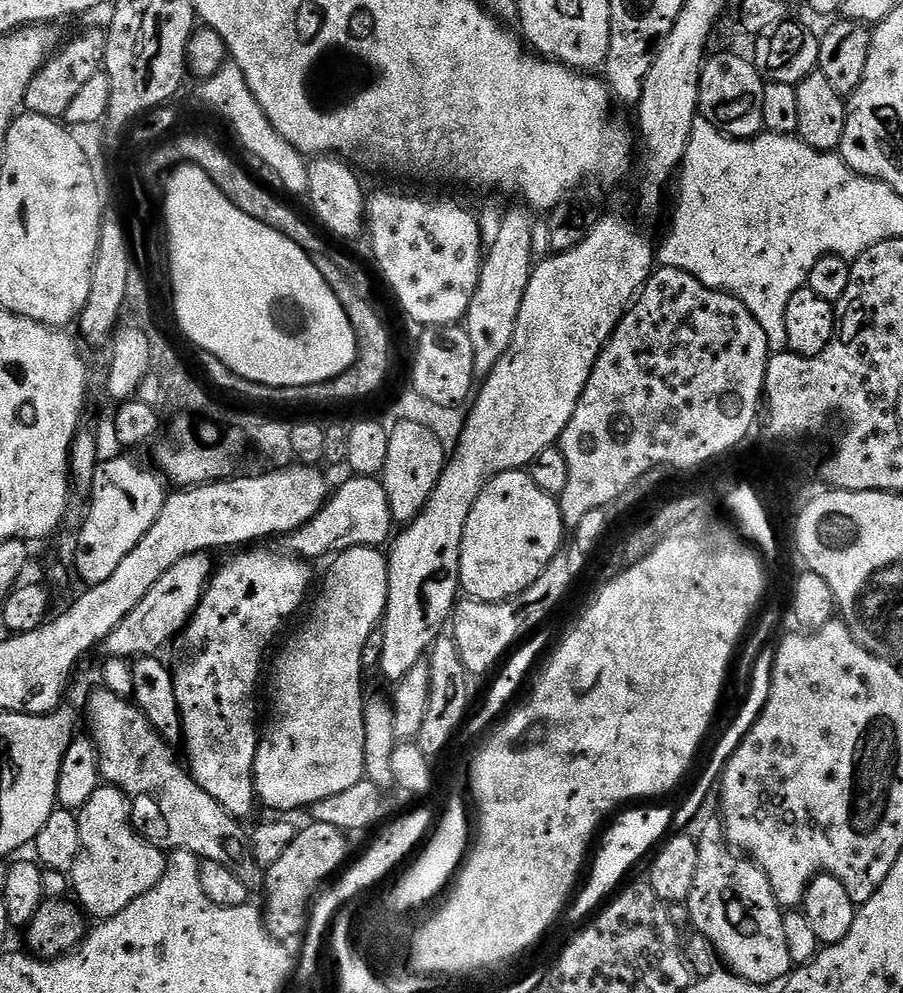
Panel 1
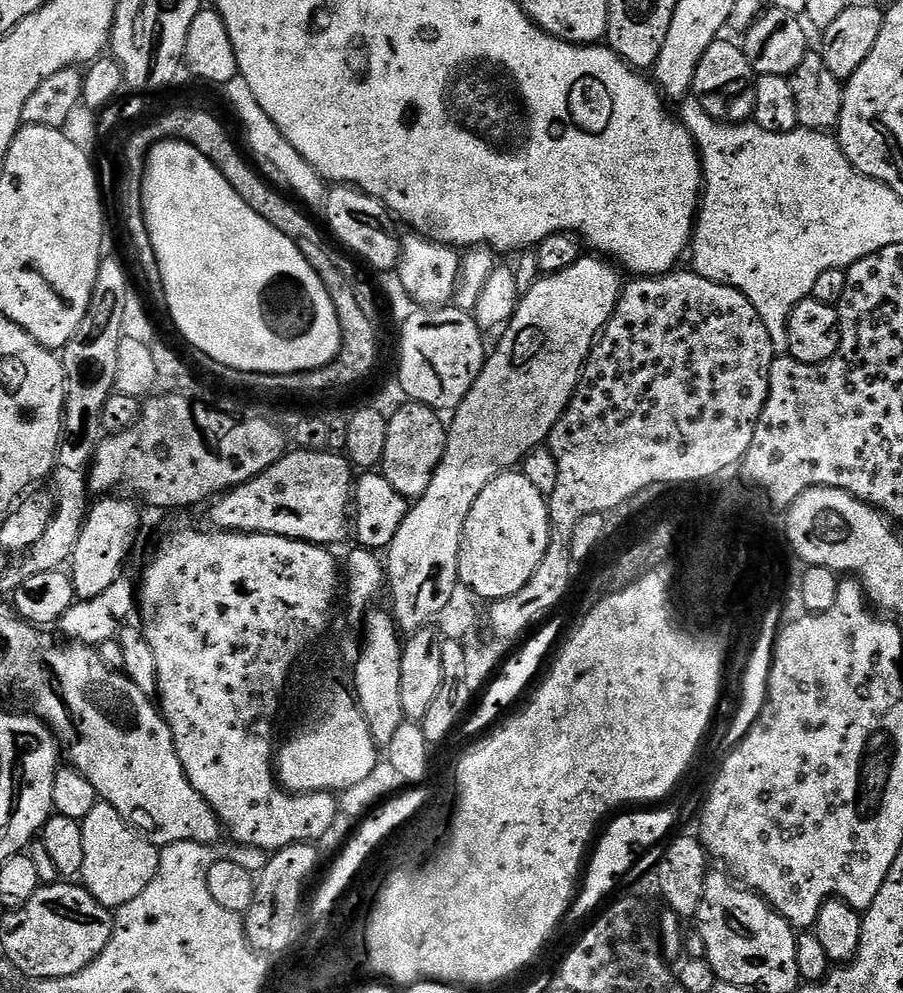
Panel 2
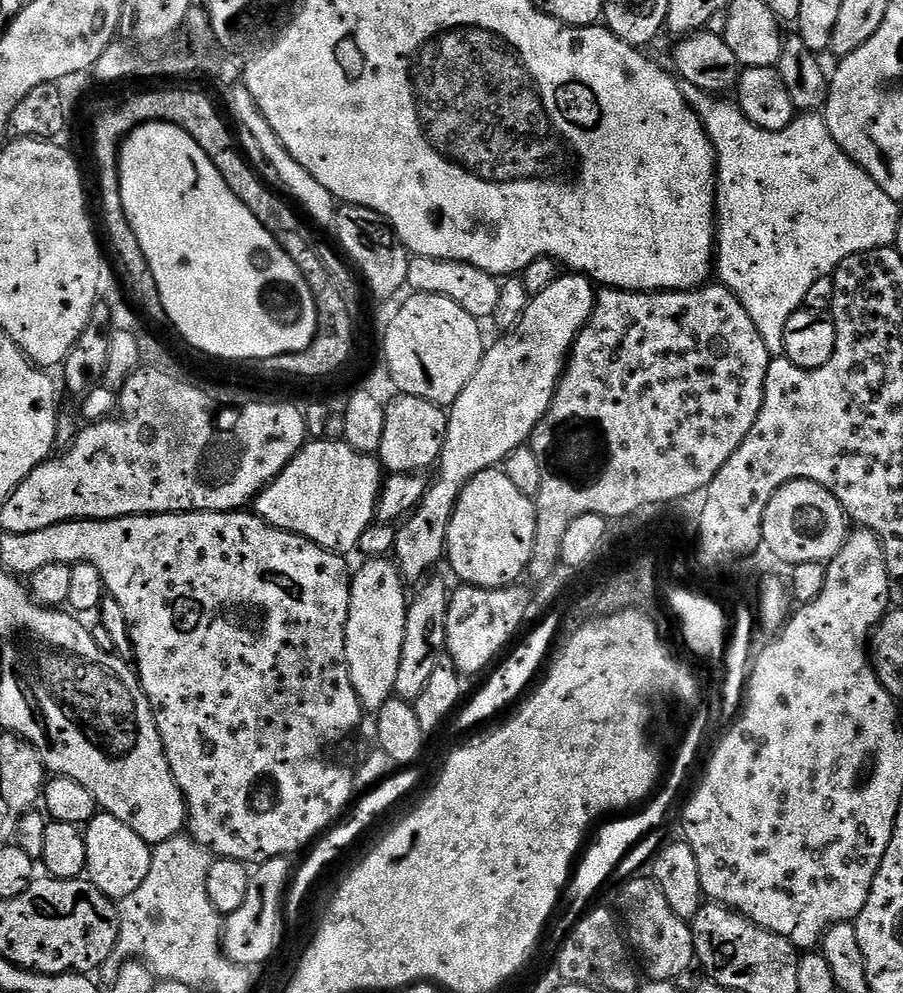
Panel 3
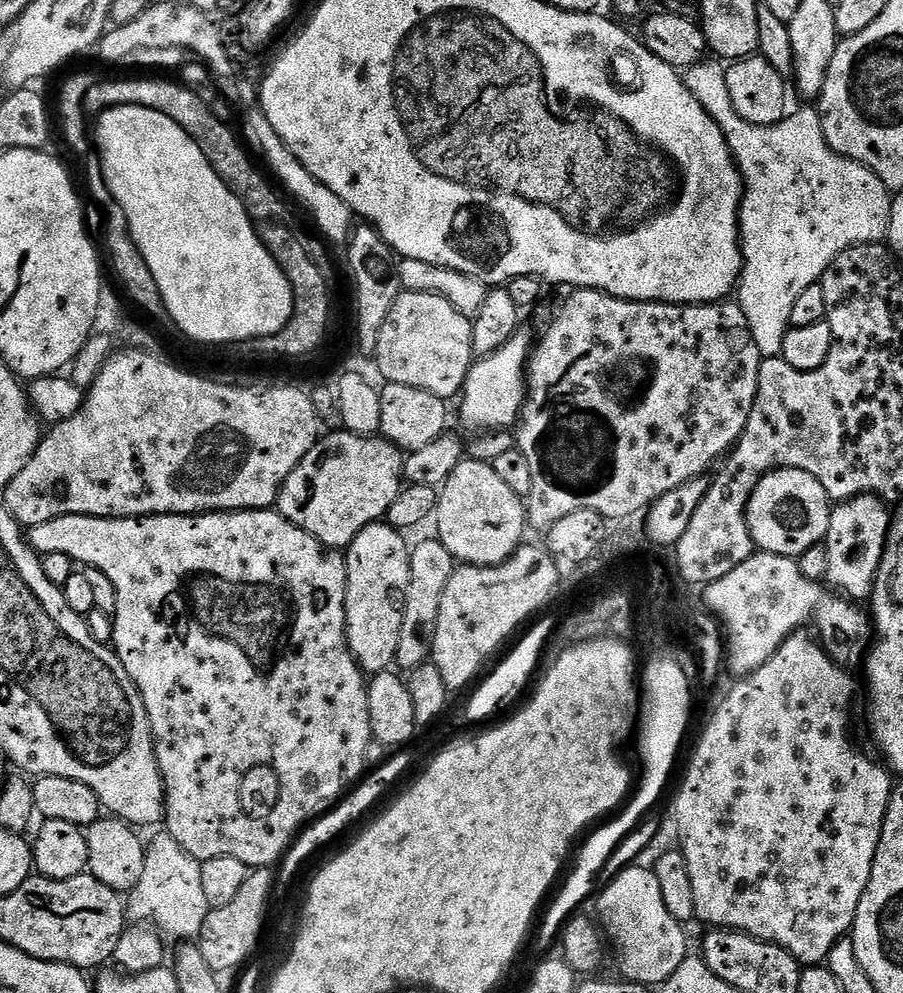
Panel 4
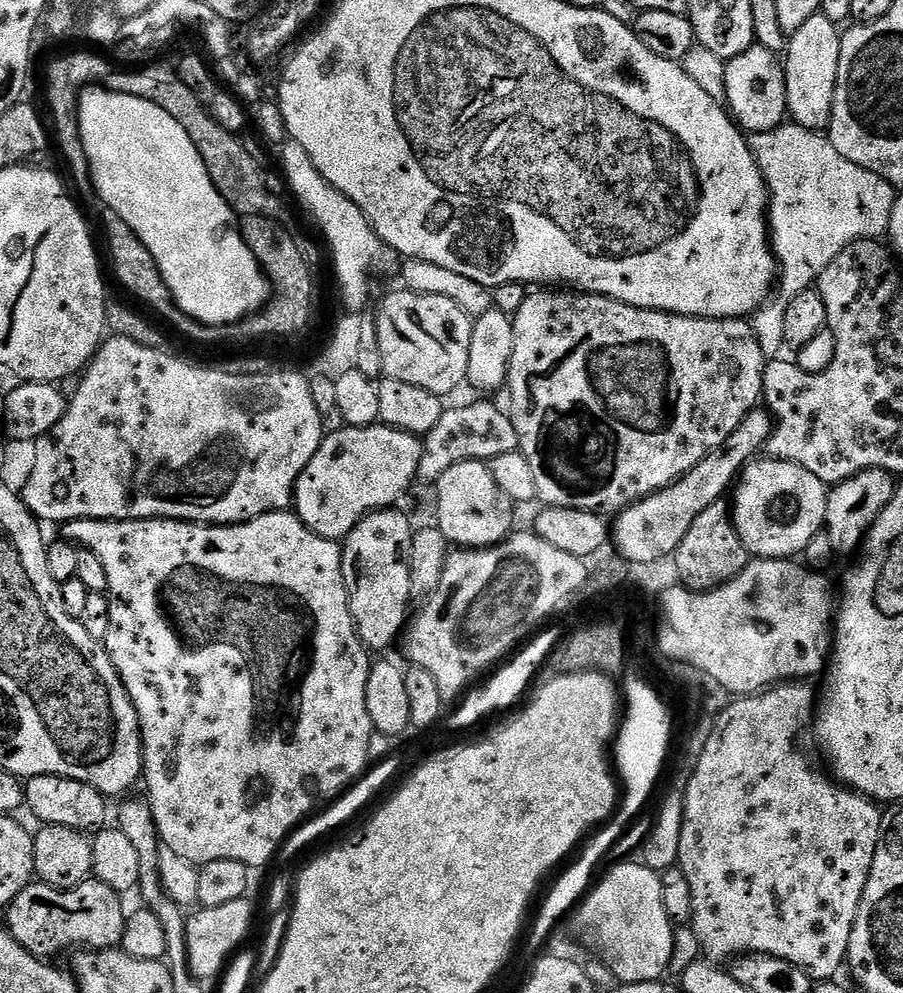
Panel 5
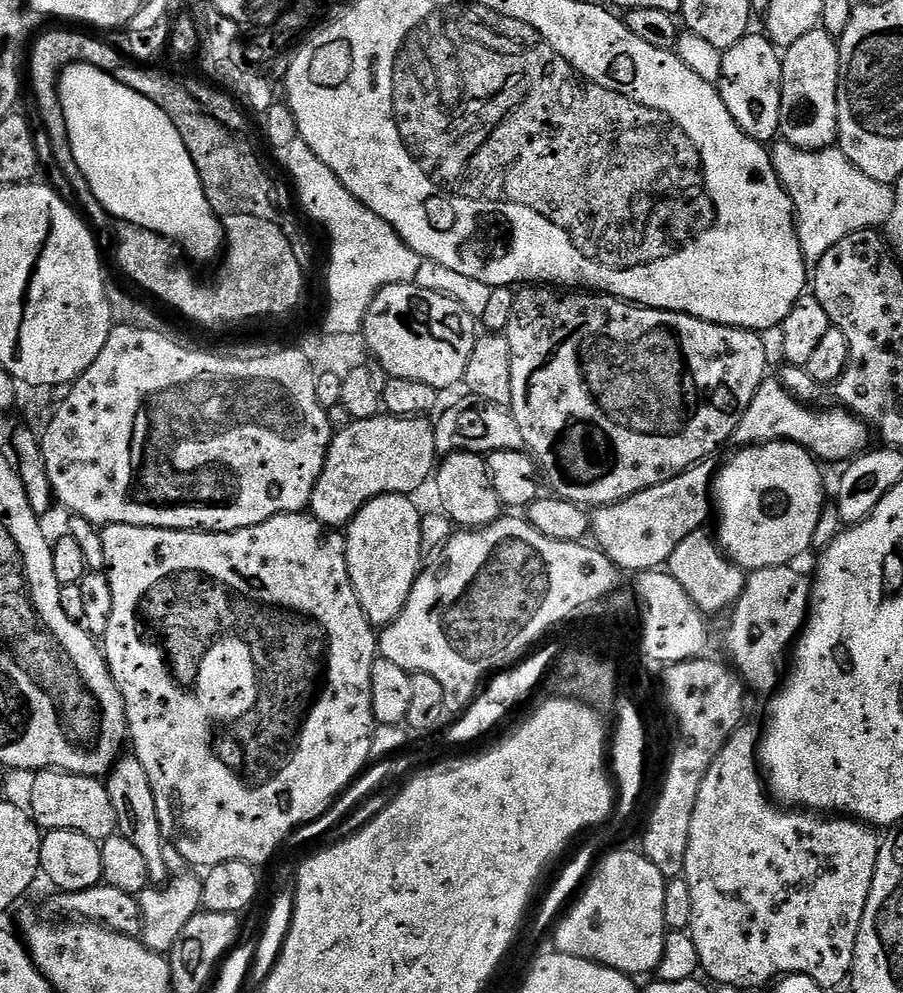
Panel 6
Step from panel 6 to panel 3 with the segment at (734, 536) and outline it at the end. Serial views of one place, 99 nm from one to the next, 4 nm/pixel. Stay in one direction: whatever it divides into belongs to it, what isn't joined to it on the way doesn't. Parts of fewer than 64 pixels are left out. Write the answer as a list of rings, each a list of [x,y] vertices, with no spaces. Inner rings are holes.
[[[792,480],[783,488],[776,491],[776,495],[770,498],[770,502],[764,511],[764,535],[762,540],[770,544],[771,549],[778,556],[791,562],[802,560],[818,560],[827,562],[832,559],[834,553],[842,544],[848,541],[850,535],[850,521],[844,515],[844,507],[838,502],[838,498],[828,488],[819,487],[809,480]]]

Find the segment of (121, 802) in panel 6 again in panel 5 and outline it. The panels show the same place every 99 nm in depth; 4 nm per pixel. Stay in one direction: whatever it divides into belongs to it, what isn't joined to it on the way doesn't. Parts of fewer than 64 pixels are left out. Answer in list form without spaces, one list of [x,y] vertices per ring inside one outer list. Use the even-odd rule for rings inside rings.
[[[125,799],[124,805],[120,808],[120,821],[118,827],[126,838],[134,845],[134,850],[138,853],[138,874],[140,875],[140,886],[138,896],[144,899],[143,907],[152,912],[160,922],[166,934],[166,960],[173,969],[183,969],[188,963],[188,943],[186,942],[186,926],[188,925],[188,916],[178,905],[175,899],[168,900],[168,892],[164,889],[166,877],[160,871],[160,833],[156,831],[154,814],[152,813],[151,803],[147,799],[128,800]]]

